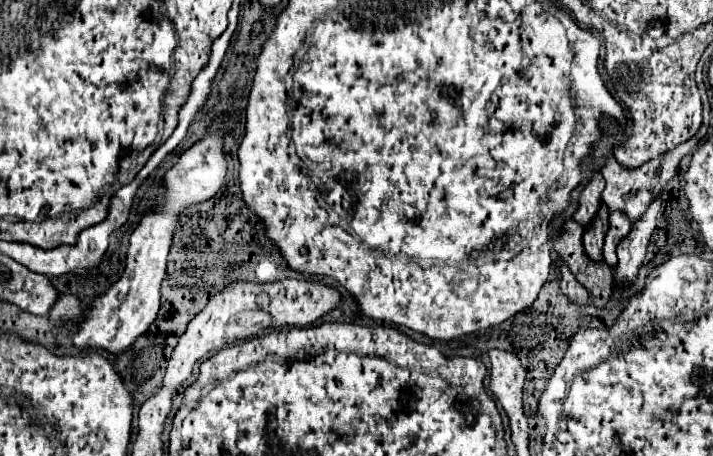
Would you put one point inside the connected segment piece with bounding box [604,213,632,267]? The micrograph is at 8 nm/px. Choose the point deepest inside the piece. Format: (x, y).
(619, 225)

